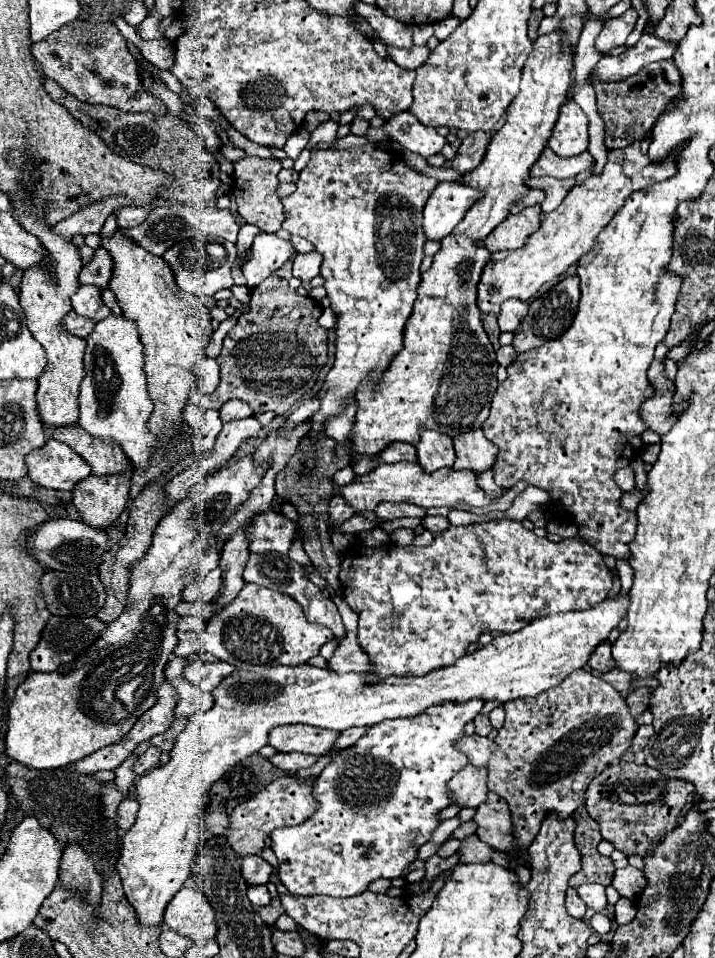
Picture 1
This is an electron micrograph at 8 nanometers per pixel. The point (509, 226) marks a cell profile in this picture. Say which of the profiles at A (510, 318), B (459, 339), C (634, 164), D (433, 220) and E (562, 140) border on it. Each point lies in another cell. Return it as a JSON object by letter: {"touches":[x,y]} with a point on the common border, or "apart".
{"A":"apart","B":{"touches":[489,233]},"C":{"touches":[525,239]},"D":"apart","E":"apart"}

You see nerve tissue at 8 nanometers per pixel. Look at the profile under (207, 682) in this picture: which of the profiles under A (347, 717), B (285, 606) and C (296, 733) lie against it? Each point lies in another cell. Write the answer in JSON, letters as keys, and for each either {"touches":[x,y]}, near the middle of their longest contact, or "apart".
{"A":{"touches":[223,680]},"B":{"touches":[228,663]},"C":"apart"}

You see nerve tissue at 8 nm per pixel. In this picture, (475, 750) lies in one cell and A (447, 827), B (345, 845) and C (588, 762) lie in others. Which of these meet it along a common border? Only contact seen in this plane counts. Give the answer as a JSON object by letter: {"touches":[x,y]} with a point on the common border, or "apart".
{"A":"apart","B":{"touches":[462,751]},"C":{"touches":[493,753]}}

